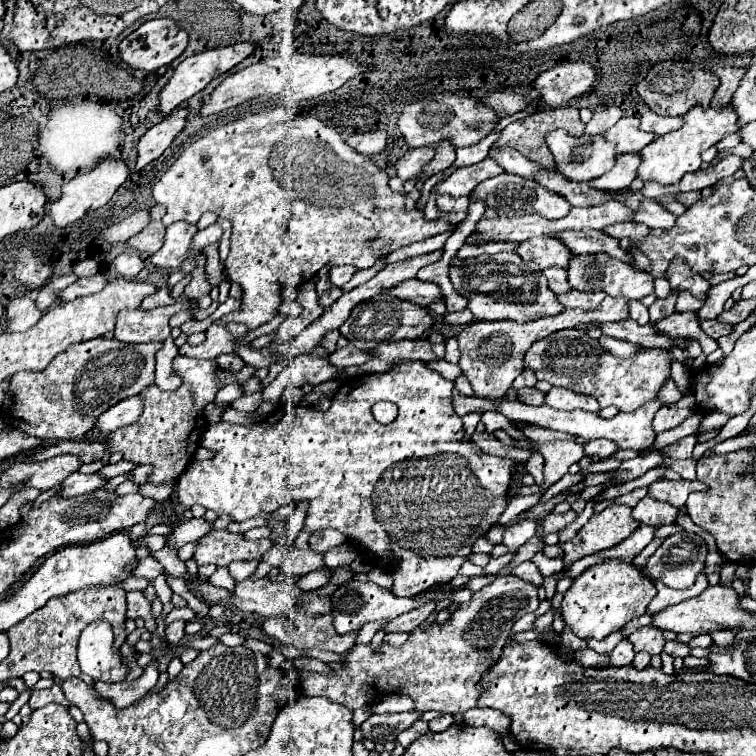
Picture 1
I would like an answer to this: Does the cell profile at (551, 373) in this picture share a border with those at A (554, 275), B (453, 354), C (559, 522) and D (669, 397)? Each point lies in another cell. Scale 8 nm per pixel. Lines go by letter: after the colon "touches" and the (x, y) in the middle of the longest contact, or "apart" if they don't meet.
A: apart
B: apart
C: apart
D: touches (662, 386)

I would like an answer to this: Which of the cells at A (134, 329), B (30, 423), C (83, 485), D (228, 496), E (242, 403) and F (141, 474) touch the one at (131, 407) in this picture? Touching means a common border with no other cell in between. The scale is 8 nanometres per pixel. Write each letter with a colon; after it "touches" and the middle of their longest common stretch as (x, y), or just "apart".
A: apart
B: touches (112, 406)
C: apart
D: apart
E: apart
F: apart

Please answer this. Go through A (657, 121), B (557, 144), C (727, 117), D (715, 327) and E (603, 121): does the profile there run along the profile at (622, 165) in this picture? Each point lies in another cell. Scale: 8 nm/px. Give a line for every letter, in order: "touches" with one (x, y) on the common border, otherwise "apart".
A: apart
B: touches (605, 172)
C: touches (638, 166)
D: apart
E: apart

